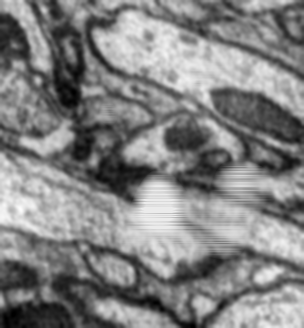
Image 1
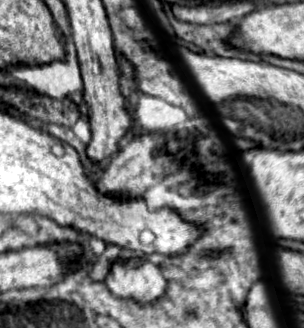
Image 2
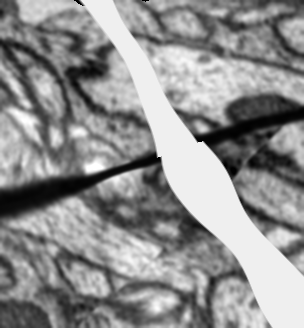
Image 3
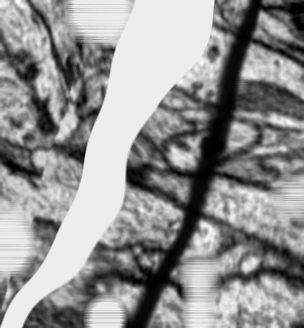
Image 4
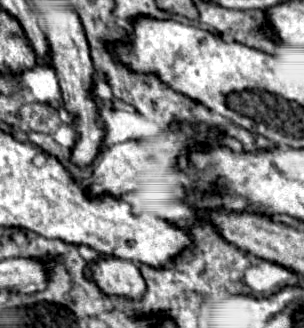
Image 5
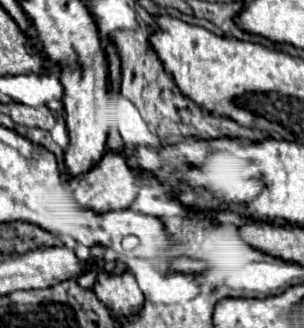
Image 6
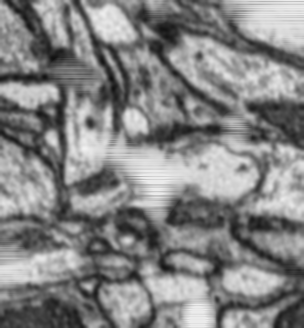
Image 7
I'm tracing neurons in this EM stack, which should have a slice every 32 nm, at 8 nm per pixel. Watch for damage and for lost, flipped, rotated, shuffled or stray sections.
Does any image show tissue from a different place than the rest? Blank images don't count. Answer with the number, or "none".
none

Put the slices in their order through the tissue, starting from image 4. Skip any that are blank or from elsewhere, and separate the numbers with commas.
4, 1, 3, 5, 2, 6, 7

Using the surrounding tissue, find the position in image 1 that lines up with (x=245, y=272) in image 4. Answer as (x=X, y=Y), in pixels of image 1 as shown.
(x=260, y=285)

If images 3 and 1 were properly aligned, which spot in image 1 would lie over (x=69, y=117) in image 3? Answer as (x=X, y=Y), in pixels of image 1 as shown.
(x=87, y=76)

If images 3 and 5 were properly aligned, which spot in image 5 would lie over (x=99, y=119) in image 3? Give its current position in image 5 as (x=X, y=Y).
(x=121, y=79)

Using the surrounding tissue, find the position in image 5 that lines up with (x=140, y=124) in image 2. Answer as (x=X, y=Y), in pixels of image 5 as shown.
(x=120, y=135)

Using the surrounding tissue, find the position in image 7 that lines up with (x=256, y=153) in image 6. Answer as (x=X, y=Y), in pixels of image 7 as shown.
(x=252, y=152)

